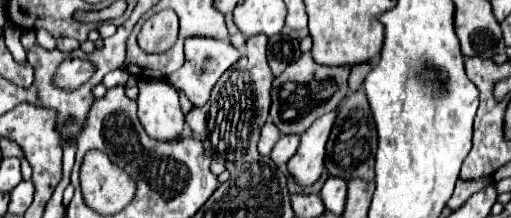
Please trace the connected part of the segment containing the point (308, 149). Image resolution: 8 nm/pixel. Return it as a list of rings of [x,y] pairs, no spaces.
[[[338,108],[314,120],[314,124],[300,136],[300,146],[296,154],[288,160],[288,172],[298,184],[312,184],[320,178],[324,170],[324,148],[330,136],[332,124],[336,120]]]

